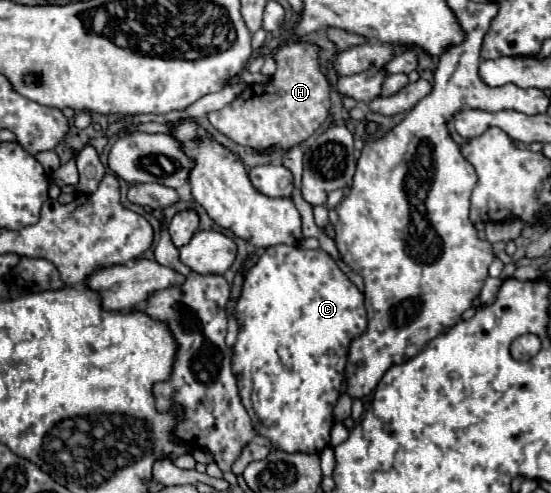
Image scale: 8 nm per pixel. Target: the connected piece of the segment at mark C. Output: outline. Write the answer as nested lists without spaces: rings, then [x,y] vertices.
[[[279,244],[267,248],[263,256],[259,256],[257,264],[245,274],[243,292],[235,310],[241,330],[233,346],[233,374],[253,378],[251,402],[257,416],[265,424],[261,434],[267,436],[279,450],[319,454],[329,446],[333,406],[343,384],[349,342],[367,328],[363,294],[353,282],[349,282],[325,250],[305,250],[301,246]]]

